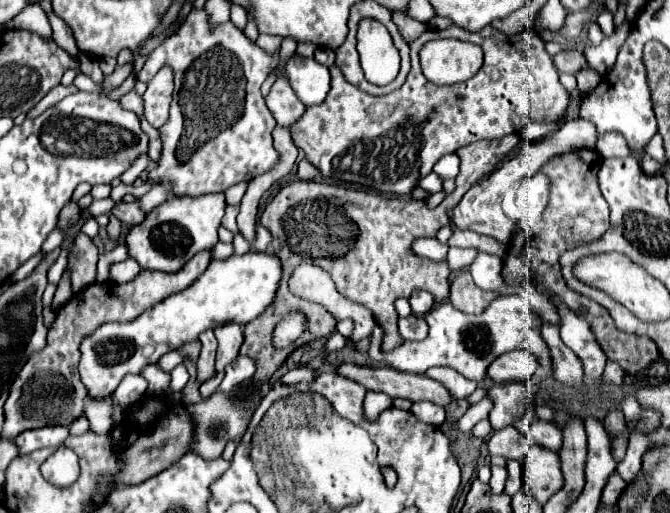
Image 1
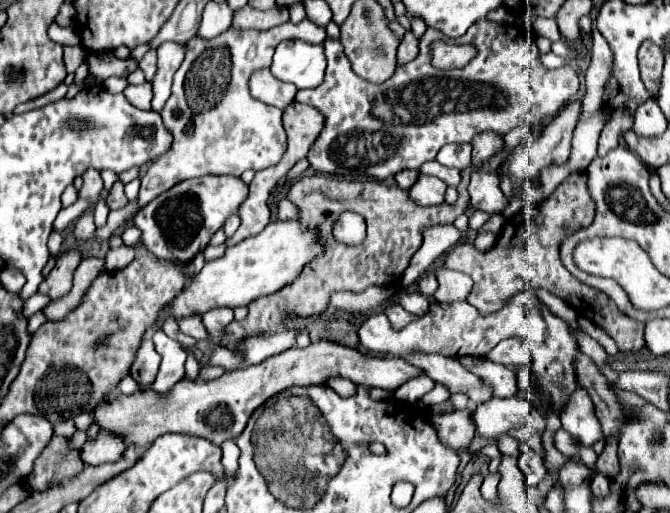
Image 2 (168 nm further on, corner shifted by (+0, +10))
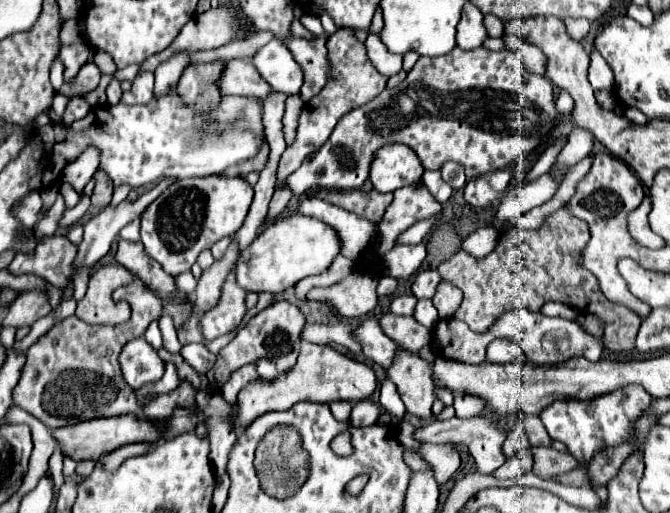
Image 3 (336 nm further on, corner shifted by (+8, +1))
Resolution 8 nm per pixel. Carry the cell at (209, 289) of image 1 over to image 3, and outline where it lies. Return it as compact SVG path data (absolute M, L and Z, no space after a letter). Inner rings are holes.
M289 215L269 223L251 243L251 247L243 249L235 267L235 277L239 287L243 287L247 293L281 293L295 287L303 277L325 271L337 255L339 239L329 225L313 217Z

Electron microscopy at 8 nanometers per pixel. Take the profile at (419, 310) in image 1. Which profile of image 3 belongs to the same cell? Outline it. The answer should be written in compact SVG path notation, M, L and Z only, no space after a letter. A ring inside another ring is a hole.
M433 269L421 271L421 273L417 273L417 277L411 285L411 291L417 299L431 299L435 295L439 281L441 281L441 277L439 277L437 271L433 271Z

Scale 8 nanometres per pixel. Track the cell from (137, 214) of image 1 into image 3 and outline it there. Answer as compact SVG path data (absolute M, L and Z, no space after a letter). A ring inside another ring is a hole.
M97 171L95 179L97 179L97 185L95 185L95 193L91 195L91 205L97 209L105 209L111 203L113 183L111 183L111 179L107 179L107 175L103 171Z

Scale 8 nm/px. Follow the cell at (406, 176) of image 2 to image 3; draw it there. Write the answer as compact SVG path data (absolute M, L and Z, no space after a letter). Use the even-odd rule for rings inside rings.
M387 145L377 155L395 155L395 157L383 157L371 163L371 183L381 193L393 193L401 187L413 185L421 179L423 167L413 157L415 153L409 151L405 145Z

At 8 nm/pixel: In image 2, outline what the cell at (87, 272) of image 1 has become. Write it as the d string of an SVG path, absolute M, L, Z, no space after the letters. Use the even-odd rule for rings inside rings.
M79 250L65 252L57 260L57 264L49 272L49 276L41 282L39 292L47 294L51 300L63 298L71 290L71 286L73 286L73 272L79 266L79 262L81 262L81 252Z

